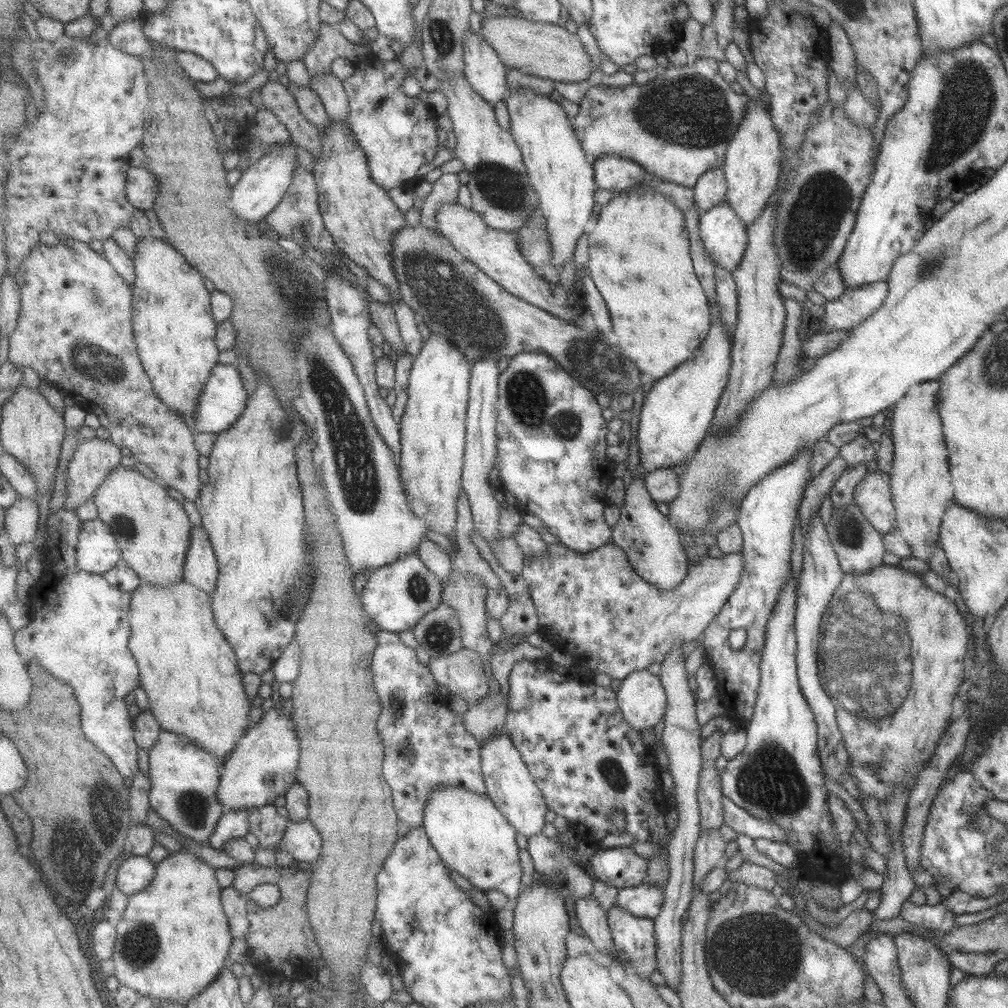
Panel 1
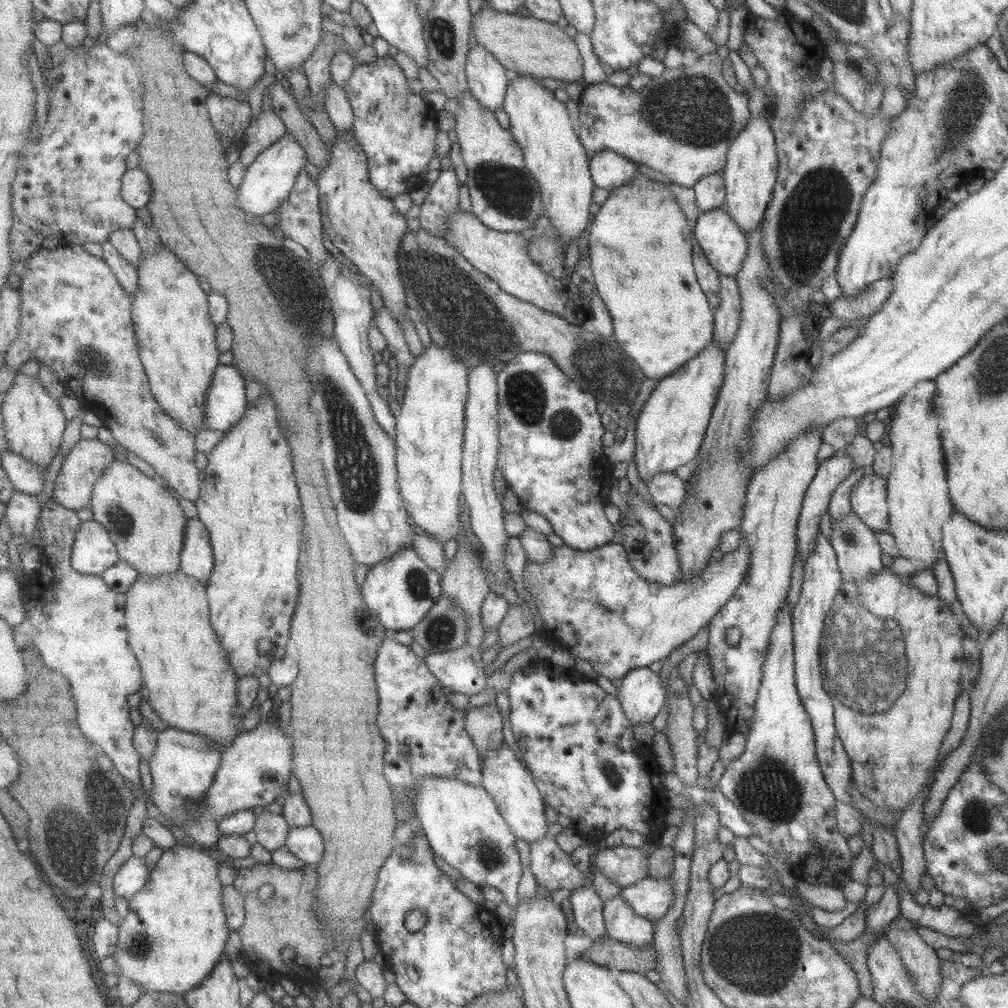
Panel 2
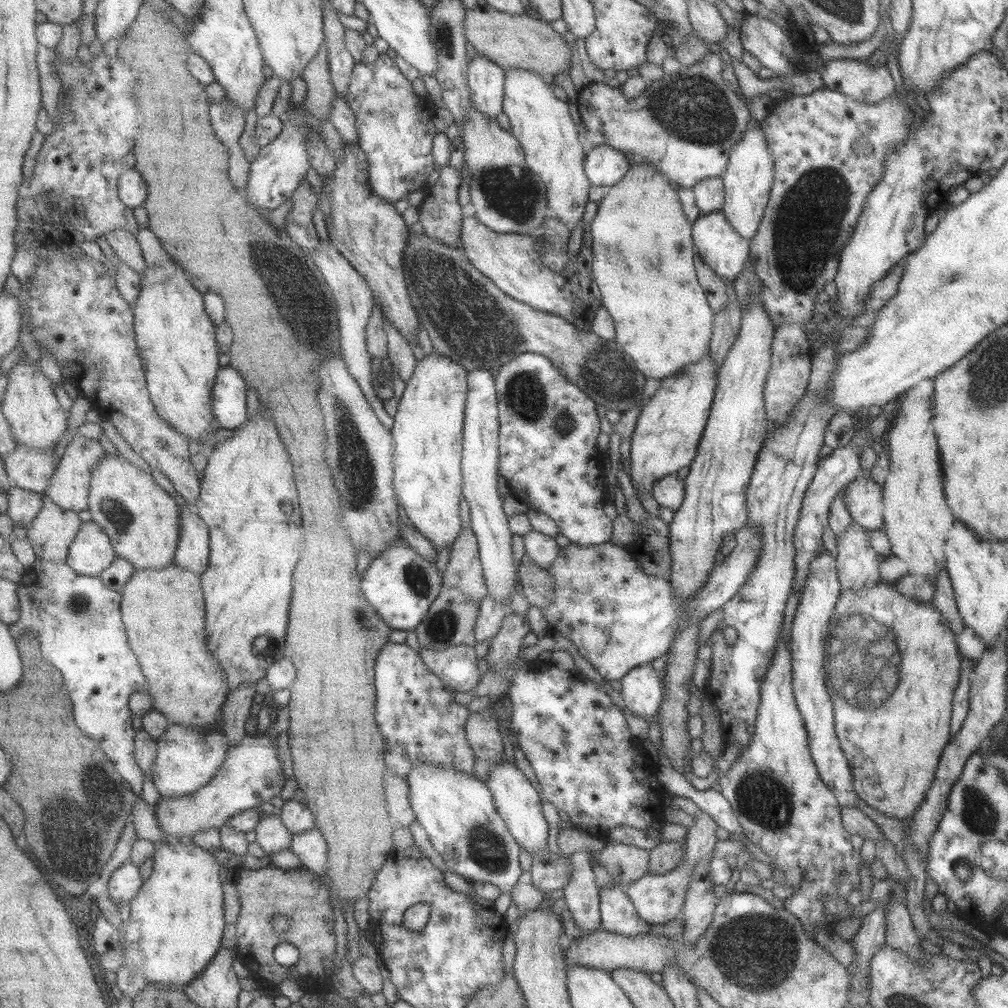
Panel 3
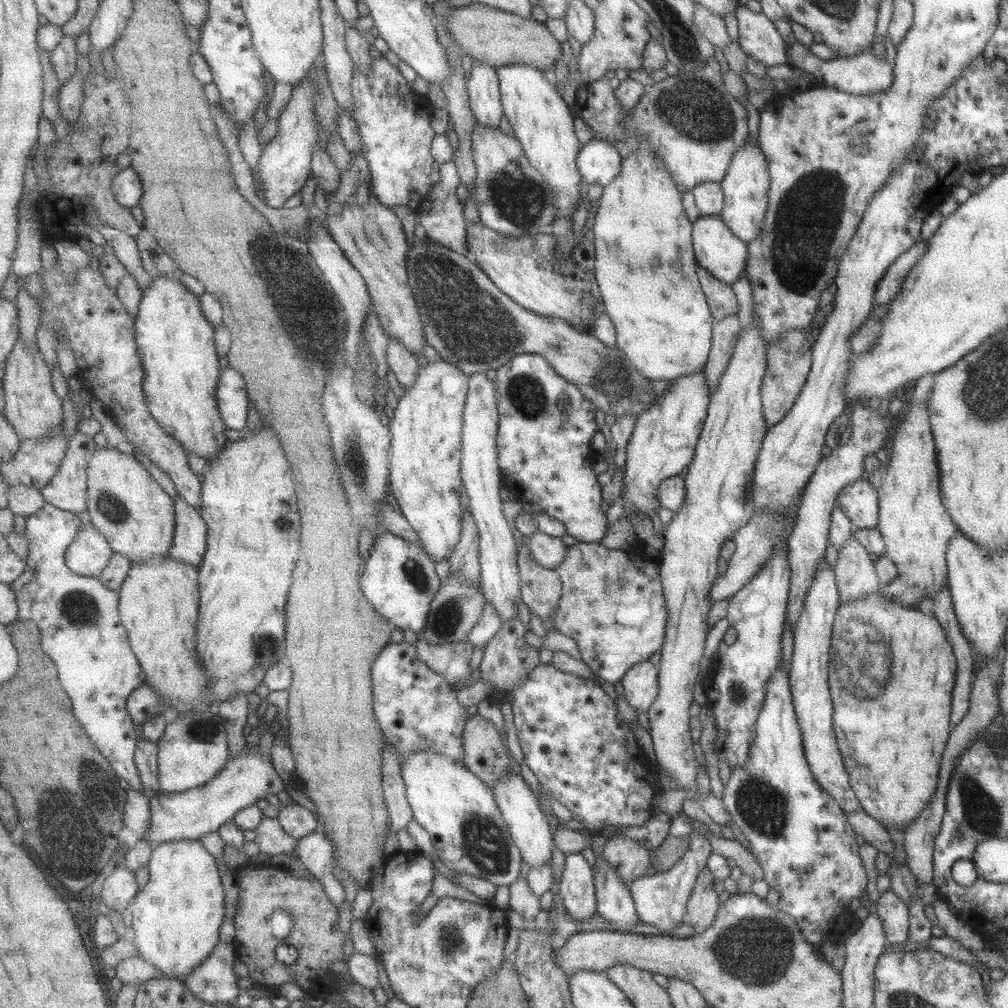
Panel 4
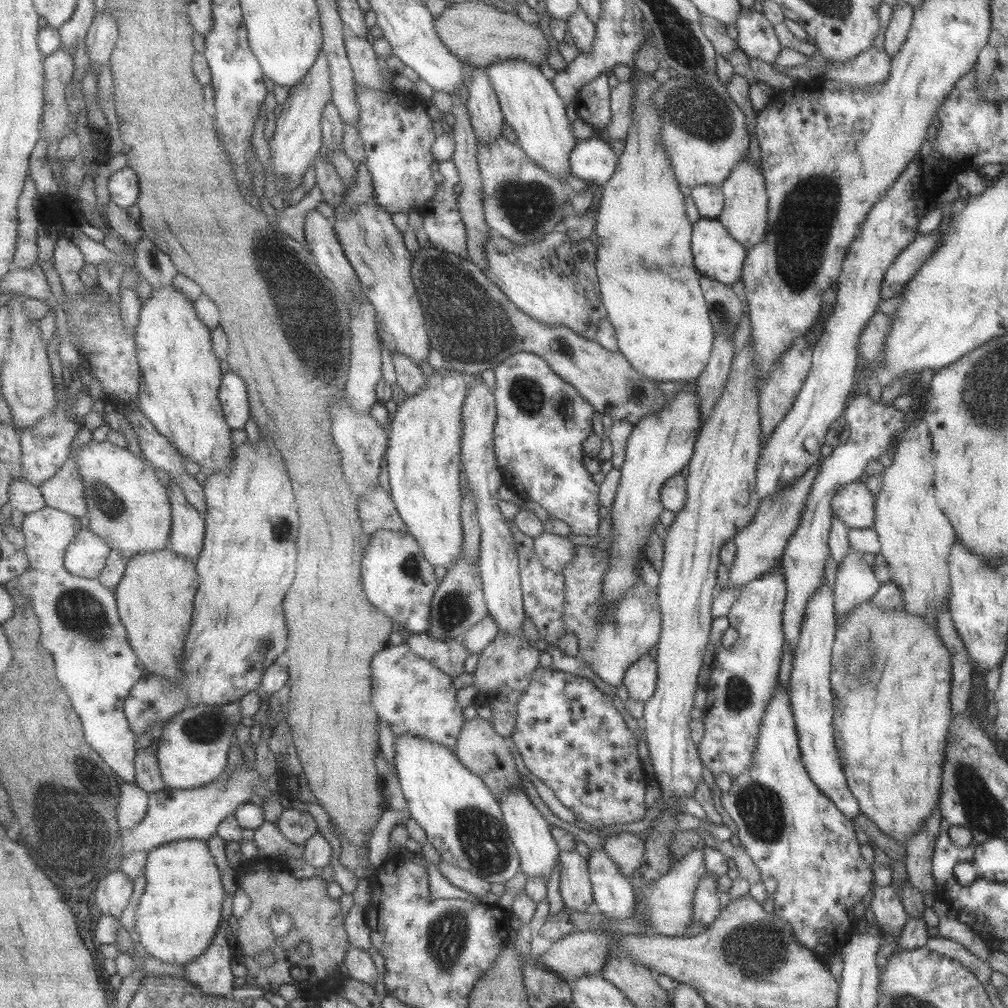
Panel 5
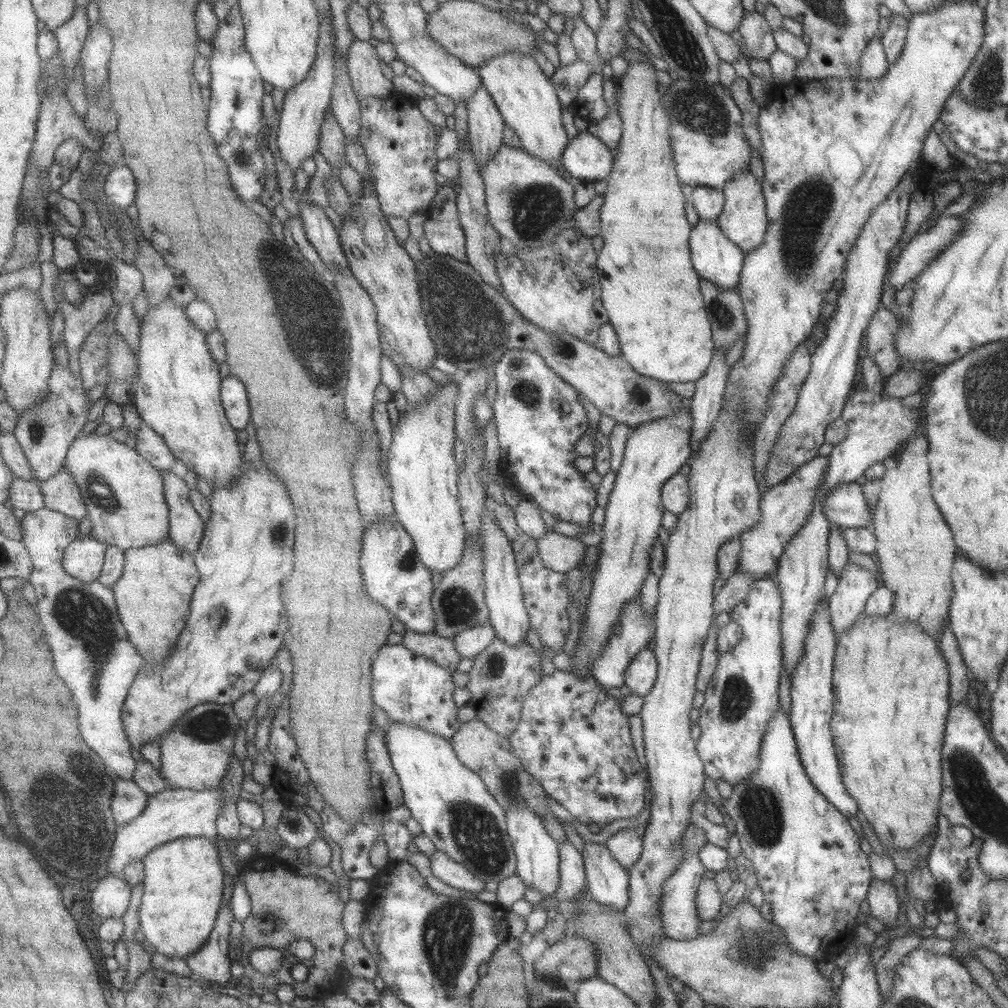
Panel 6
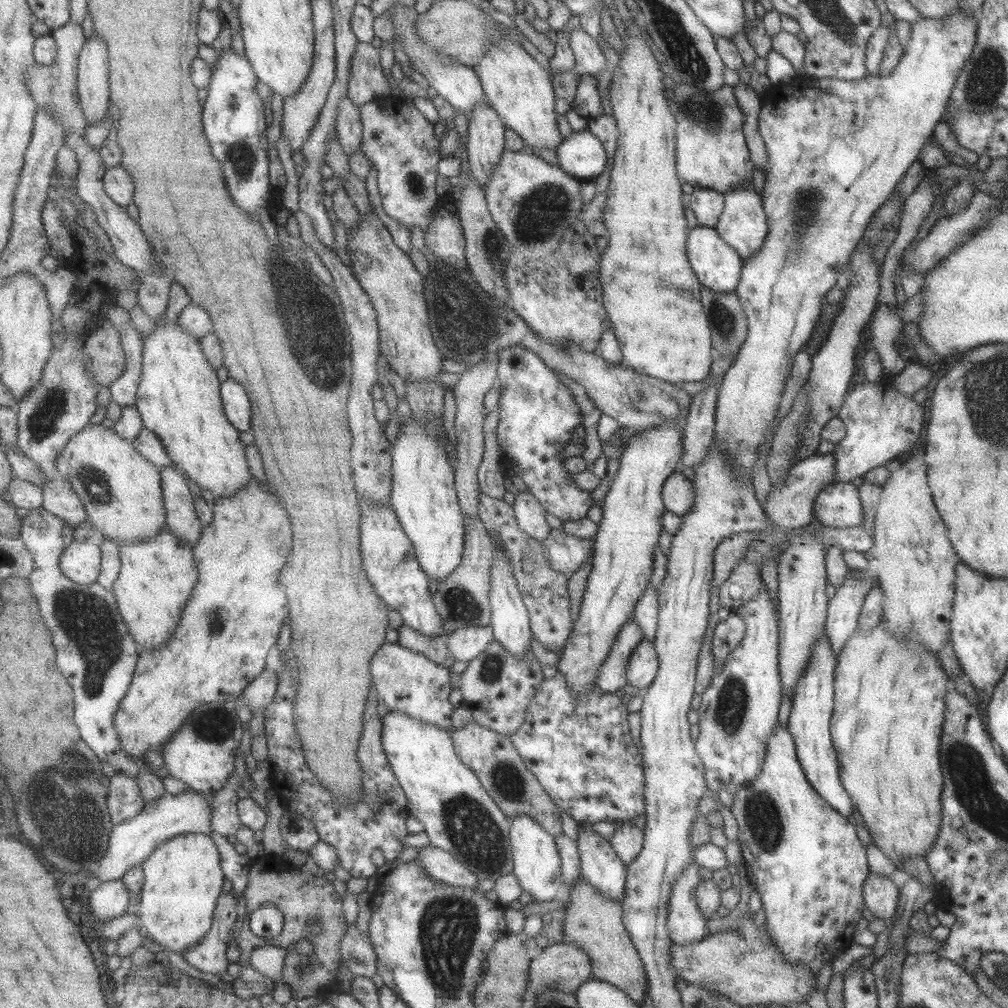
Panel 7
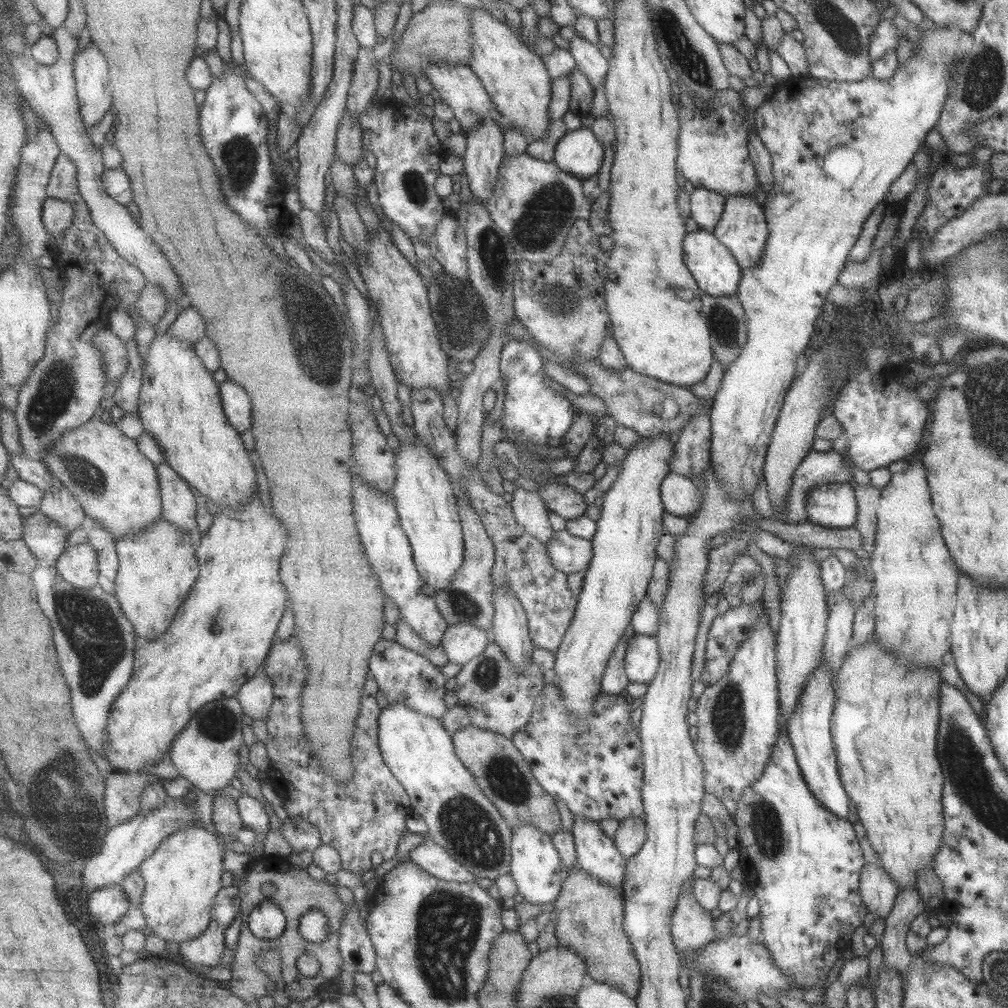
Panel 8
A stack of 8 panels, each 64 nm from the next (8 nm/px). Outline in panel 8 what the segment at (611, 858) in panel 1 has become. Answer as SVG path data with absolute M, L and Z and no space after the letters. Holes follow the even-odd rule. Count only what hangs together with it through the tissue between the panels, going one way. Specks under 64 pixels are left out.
M630 816L630 818L624 818L619 821L614 844L622 857L628 861L642 849L646 837L644 818Z

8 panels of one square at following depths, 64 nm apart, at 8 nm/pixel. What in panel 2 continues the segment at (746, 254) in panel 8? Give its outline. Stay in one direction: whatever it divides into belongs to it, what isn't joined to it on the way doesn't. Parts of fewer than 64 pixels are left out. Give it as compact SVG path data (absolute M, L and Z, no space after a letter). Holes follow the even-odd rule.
M751 117L728 149L728 160L722 176L725 180L726 202L724 207L736 225L749 237L762 223L766 208L775 190L778 174L776 139L768 120Z

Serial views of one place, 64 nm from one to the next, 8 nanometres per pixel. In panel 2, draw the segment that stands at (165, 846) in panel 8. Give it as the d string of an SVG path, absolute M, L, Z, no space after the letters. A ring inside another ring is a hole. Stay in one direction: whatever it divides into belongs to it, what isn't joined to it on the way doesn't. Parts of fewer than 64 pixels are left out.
M195 844L191 848L186 846L177 845L174 849L168 849L163 857L163 860L158 863L156 869L153 870L150 882L146 884L146 887L139 892L138 895L133 896L129 901L130 912L126 919L121 921L121 941L119 949L115 952L115 958L119 963L118 976L126 976L130 978L132 982L140 984L144 988L145 993L171 993L179 995L180 997L186 997L192 990L196 990L202 982L206 982L210 978L210 974L214 972L214 968L222 962L222 958L226 955L226 948L228 948L228 940L230 940L230 932L232 932L228 913L225 908L225 884L220 876L220 869L222 865L218 863L218 860L214 860L208 853L208 850Z

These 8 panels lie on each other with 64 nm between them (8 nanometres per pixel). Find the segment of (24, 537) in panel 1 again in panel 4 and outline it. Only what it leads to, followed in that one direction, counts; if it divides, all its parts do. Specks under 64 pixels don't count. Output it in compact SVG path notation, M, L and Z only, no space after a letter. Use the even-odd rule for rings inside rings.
M15 480L11 484L10 498L12 512L26 519L40 512L47 503L42 489Z

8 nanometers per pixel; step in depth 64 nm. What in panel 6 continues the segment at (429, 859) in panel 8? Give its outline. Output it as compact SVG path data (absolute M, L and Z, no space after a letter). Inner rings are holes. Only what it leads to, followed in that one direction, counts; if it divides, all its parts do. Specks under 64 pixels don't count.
M437 851L431 858L434 872L448 884L460 890L475 892L479 895L486 890L488 884L485 880L476 876L476 873L472 872L464 864L453 860L446 852Z

